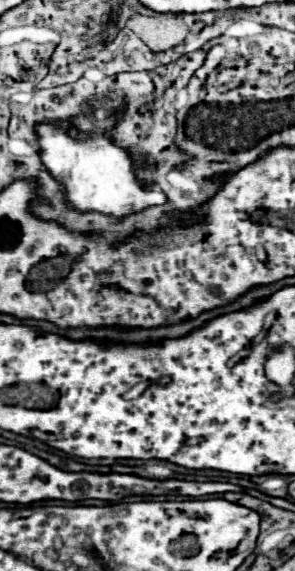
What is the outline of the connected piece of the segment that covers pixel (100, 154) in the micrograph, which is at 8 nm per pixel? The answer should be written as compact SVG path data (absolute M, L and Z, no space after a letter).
M98 108L98 114L92 112L92 116L82 114L74 118L74 124L84 134L88 134L86 140L76 142L66 134L70 122L60 122L56 126L38 124L36 134L40 138L40 154L44 166L66 184L68 198L76 208L124 216L128 212L142 210L144 206L166 202L166 196L162 192L146 190L136 184L136 178L132 176L132 166L136 166L136 162L126 154L126 150L114 146L108 138L104 138L104 134L116 124L114 118L108 118L108 112L104 108Z

